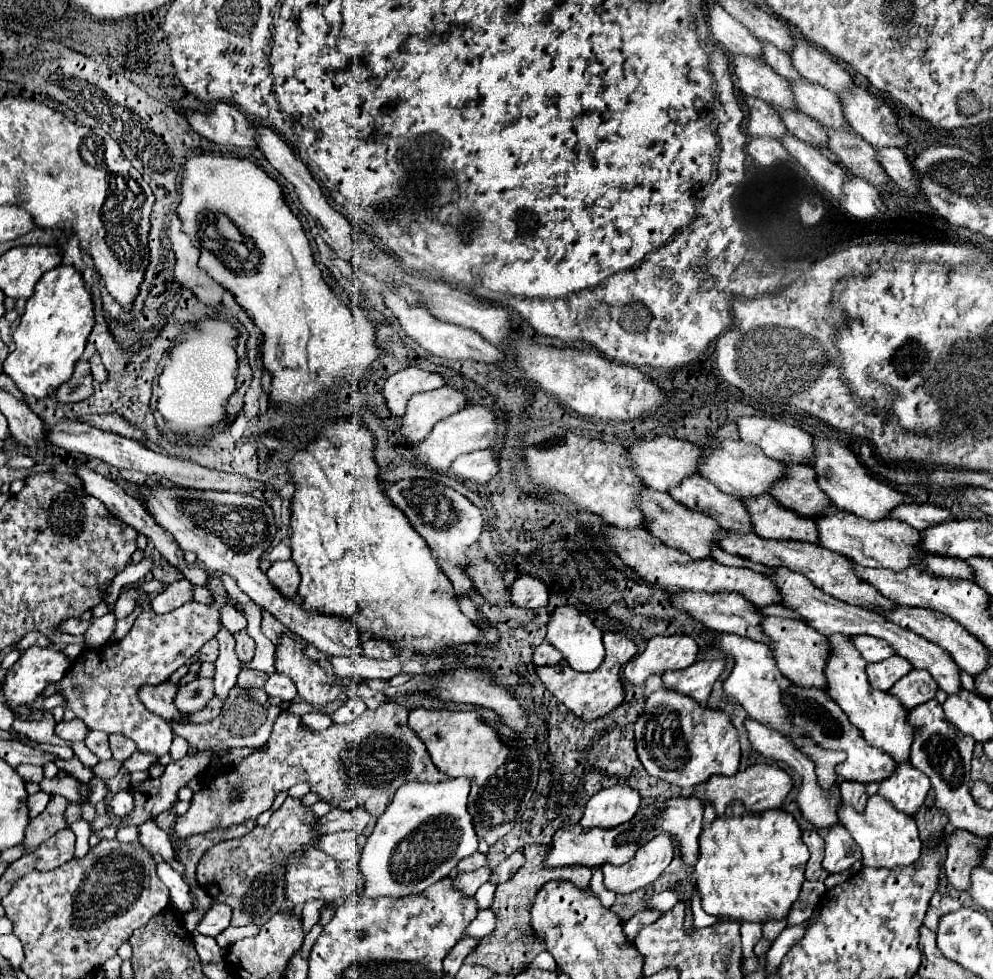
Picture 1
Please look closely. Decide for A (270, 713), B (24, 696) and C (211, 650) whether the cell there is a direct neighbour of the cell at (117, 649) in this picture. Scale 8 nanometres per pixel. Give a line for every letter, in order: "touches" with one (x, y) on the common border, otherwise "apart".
A: touches (170, 728)
B: touches (65, 672)
C: touches (205, 644)

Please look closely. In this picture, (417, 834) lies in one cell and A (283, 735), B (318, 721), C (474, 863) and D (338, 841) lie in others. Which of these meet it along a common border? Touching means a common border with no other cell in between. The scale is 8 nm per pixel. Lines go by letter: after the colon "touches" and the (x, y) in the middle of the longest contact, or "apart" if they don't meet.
A: touches (405, 784)
B: apart
C: touches (466, 857)
D: touches (360, 851)

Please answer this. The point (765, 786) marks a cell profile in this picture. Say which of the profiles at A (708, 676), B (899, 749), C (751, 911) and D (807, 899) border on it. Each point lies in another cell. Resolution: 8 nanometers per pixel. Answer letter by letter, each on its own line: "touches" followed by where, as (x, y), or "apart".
A: apart
B: apart
C: touches (762, 811)
D: apart

